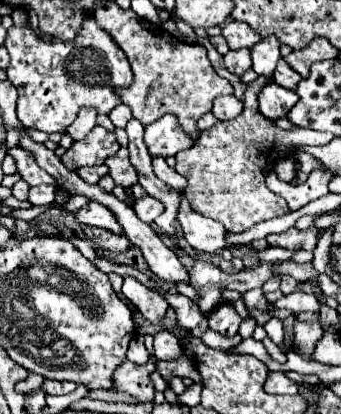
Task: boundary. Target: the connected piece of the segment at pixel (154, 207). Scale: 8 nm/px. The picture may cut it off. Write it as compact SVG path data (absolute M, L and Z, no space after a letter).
M146 195L146 197L134 201L134 211L136 211L136 215L138 215L140 221L152 223L152 221L164 211L164 205L162 205L158 199Z

